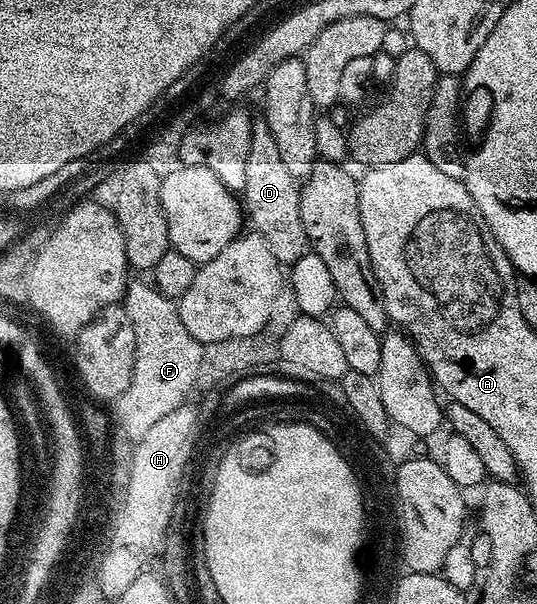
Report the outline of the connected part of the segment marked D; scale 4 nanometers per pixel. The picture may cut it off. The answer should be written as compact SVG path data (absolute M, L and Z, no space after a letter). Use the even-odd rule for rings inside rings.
M257 117L252 120L250 147L248 160L245 163L245 189L243 190L243 205L248 217L254 225L252 227L256 234L259 234L269 248L269 253L276 257L281 265L292 265L307 252L306 235L304 225L301 222L299 183L278 152L277 143L269 131L267 120Z

